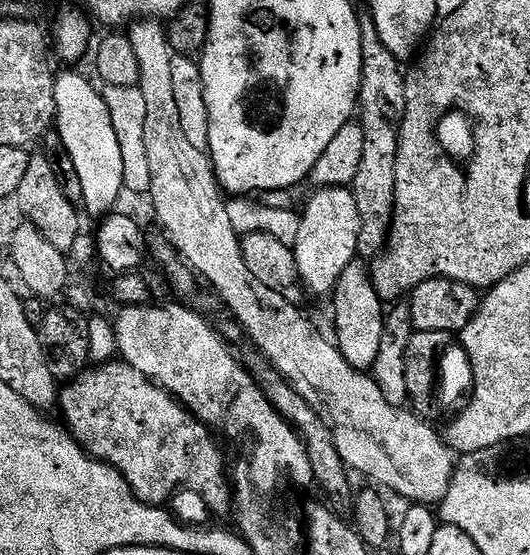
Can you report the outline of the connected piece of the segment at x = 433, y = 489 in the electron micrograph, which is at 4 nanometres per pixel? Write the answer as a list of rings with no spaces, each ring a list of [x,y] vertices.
[[[138,20],[128,25],[127,35],[136,57],[139,58],[137,88],[143,90],[146,118],[143,142],[147,145],[147,163],[151,166],[151,186],[147,196],[148,199],[153,199],[153,212],[157,215],[158,222],[165,227],[167,240],[185,264],[190,266],[204,283],[206,280],[217,291],[218,298],[229,307],[229,312],[234,316],[233,320],[239,325],[242,333],[246,337],[250,336],[254,346],[269,359],[268,365],[317,412],[330,431],[346,469],[366,476],[369,479],[366,481],[382,489],[390,488],[395,495],[409,500],[405,502],[426,506],[440,505],[447,494],[449,483],[453,480],[455,467],[454,453],[445,445],[442,433],[438,429],[436,432],[429,425],[430,421],[418,413],[387,402],[372,375],[351,367],[347,358],[343,358],[343,354],[337,349],[336,343],[330,337],[328,340],[297,309],[298,305],[294,301],[283,298],[283,294],[271,290],[271,286],[263,286],[263,282],[259,282],[259,278],[251,274],[247,262],[243,262],[237,231],[231,226],[231,218],[227,218],[227,196],[217,182],[217,175],[213,173],[213,161],[205,152],[195,150],[195,146],[191,146],[191,141],[183,135],[171,75],[171,62],[175,53],[169,45],[168,31],[156,20]]]

